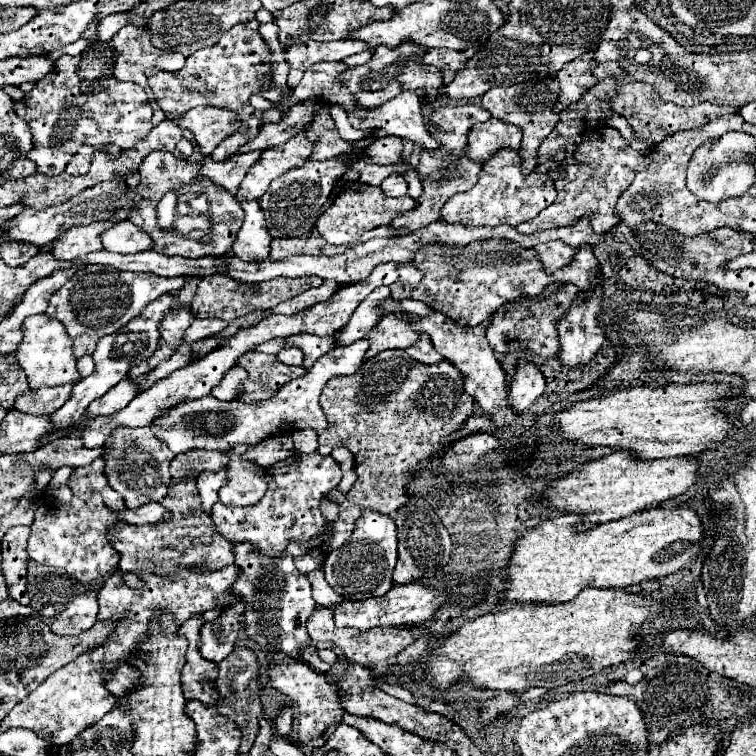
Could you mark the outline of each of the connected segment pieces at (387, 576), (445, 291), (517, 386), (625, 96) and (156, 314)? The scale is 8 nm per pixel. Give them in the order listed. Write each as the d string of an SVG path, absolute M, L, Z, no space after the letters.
M365 510L357 522L351 538L329 552L323 564L325 580L329 586L347 600L367 600L379 598L389 592L393 586L391 574L397 564L397 528L389 514L379 514L373 510Z
M489 240L485 244L471 244L469 248L463 248L461 252L445 252L445 248L425 248L425 252L421 252L421 256L417 256L417 260L413 260L413 262L423 272L421 284L417 288L409 288L407 284L393 284L393 288L391 288L393 300L403 300L403 298L421 300L421 302L429 304L431 308L435 308L437 312L443 312L445 316L449 316L457 324L469 324L469 326L477 326L477 324L485 322L505 302L517 300L519 296L541 294L541 288L545 288L551 282L575 284L583 292L589 292L595 286L605 284L601 264L597 262L597 258L593 254L593 248L587 246L587 244L583 244L577 250L577 256L573 258L573 264L569 264L569 268L565 268L565 272L557 272L557 276L545 276L545 272L541 272L541 264L537 264L537 256L533 256L533 252L529 252L527 248L523 248L519 244L509 244L505 240Z
M519 360L517 372L511 380L509 404L517 412L525 412L539 400L543 390L545 390L545 378L539 372L539 368L529 364L527 360Z
M601 62L601 64L595 66L593 74L597 76L597 80L601 80L605 76L615 76L617 78L617 84L621 84L621 92L613 98L613 110L617 114L625 116L625 120L629 122L629 126L633 128L633 132L641 140L653 140L655 144L659 144L661 140L665 140L673 132L699 128L699 126L707 124L713 118L739 112L739 106L717 106L717 104L711 104L711 102L701 102L701 104L695 104L693 108L683 108L683 106L677 106L677 104L671 104L671 102L663 102L653 91L651 84L627 82L627 74L619 68L617 62Z
M169 292L169 294L163 294L159 296L155 302L151 302L137 318L129 320L129 324L125 324L125 328L117 330L115 334L107 336L107 338L101 338L95 352L93 352L93 360L95 360L95 372L89 374L87 378L81 378L73 392L71 392L71 398L57 410L53 412L53 424L61 424L61 428L69 428L69 424L75 424L79 422L83 416L85 416L85 408L101 398L109 388L113 388L117 382L121 382L123 378L127 378L127 372L135 366L135 364L141 364L145 360L149 360L153 356L153 352L157 350L159 346L159 326L161 326L161 320L165 318L165 312L171 312L171 310L179 310L179 308L185 308L185 304L181 304L177 300L177 292Z

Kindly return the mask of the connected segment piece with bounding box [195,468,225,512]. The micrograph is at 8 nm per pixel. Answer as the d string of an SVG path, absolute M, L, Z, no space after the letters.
M225 468L219 470L219 472L207 472L205 470L195 480L197 480L197 488L199 488L203 510L209 512L209 508L217 502L217 492L225 484Z

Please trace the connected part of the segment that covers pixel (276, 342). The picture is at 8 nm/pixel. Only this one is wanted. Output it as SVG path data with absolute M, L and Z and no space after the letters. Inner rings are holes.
M274 338L270 341L257 346L257 351L277 355L279 351L283 348L286 342L286 338Z

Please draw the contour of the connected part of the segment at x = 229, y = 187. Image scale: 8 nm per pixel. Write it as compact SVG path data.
M249 152L249 154L233 156L233 158L225 160L225 162L215 162L209 156L203 156L201 158L199 174L209 178L213 184L225 188L227 192L237 194L243 176L257 162L257 158L259 158L259 152Z

